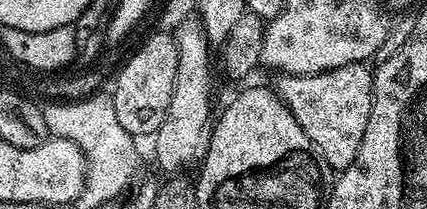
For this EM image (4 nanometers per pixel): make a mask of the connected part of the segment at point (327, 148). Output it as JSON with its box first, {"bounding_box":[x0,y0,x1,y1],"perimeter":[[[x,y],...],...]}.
{"bounding_box":[275,62,374,172],"perimeter":[[[352,62],[334,70],[324,70],[321,74],[298,74],[296,76],[278,77],[275,93],[295,116],[299,128],[307,132],[307,140],[318,150],[322,162],[330,171],[340,172],[350,166],[359,152],[359,144],[363,144],[363,132],[367,132],[367,120],[371,120],[371,104],[373,103],[374,71],[368,65]]]}

